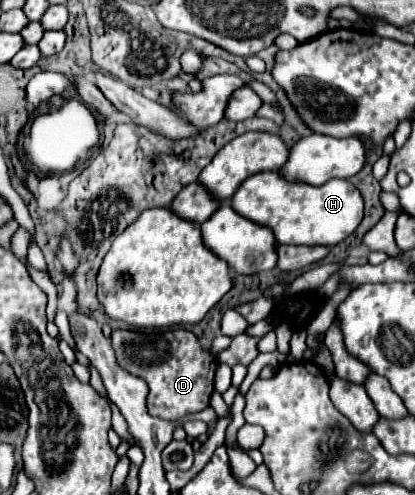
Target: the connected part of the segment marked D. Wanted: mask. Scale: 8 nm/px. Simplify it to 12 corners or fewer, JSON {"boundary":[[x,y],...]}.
{"boundary":[[184,328],[110,342],[162,420],[202,412],[218,360]]}

